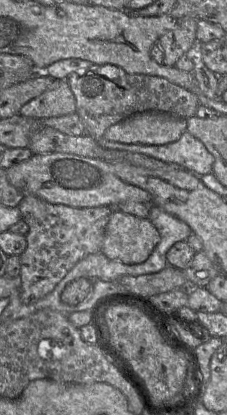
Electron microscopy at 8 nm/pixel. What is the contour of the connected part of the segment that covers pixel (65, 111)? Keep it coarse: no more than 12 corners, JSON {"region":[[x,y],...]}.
{"region":[[66,80],[22,106],[19,115],[44,119],[73,114]]}

